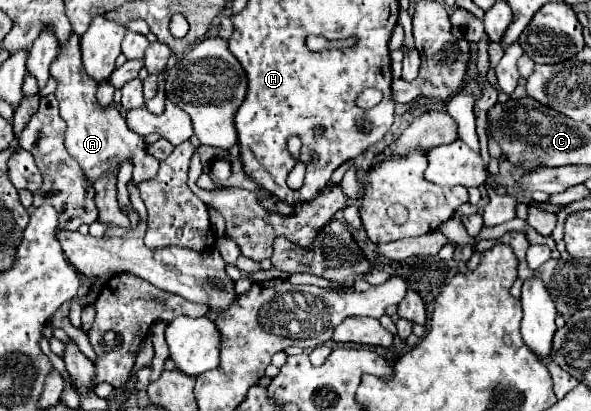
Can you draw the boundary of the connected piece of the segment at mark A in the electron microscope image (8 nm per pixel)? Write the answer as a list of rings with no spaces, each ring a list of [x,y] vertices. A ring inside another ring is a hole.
[[[71,33],[67,43],[59,45],[59,55],[51,63],[51,77],[57,81],[55,97],[59,101],[61,119],[67,121],[65,147],[79,161],[81,169],[87,173],[87,179],[95,183],[107,169],[119,167],[125,159],[133,161],[133,181],[141,183],[155,177],[159,161],[147,155],[147,145],[141,135],[131,131],[125,123],[125,117],[115,107],[99,107],[95,99],[97,83],[85,73],[81,63],[80,36]]]

